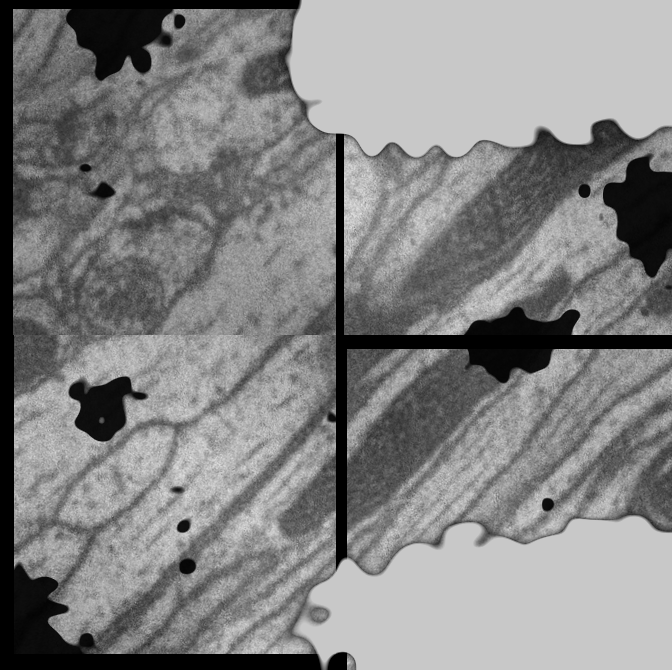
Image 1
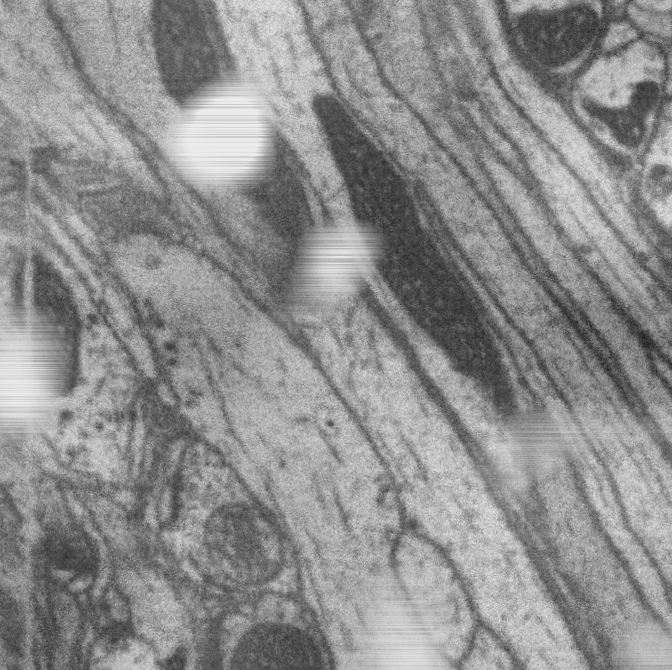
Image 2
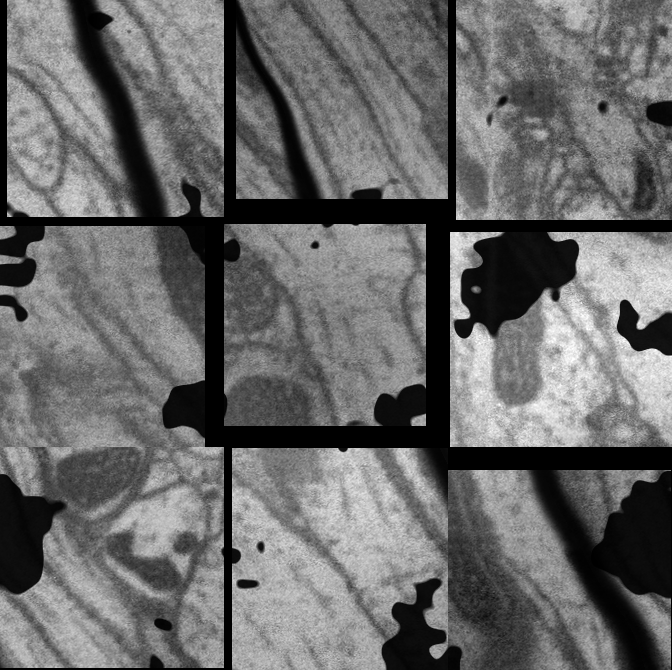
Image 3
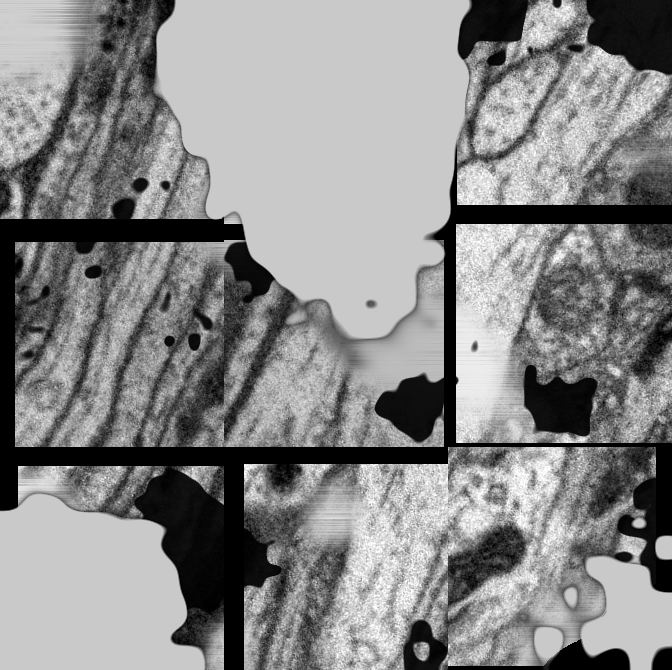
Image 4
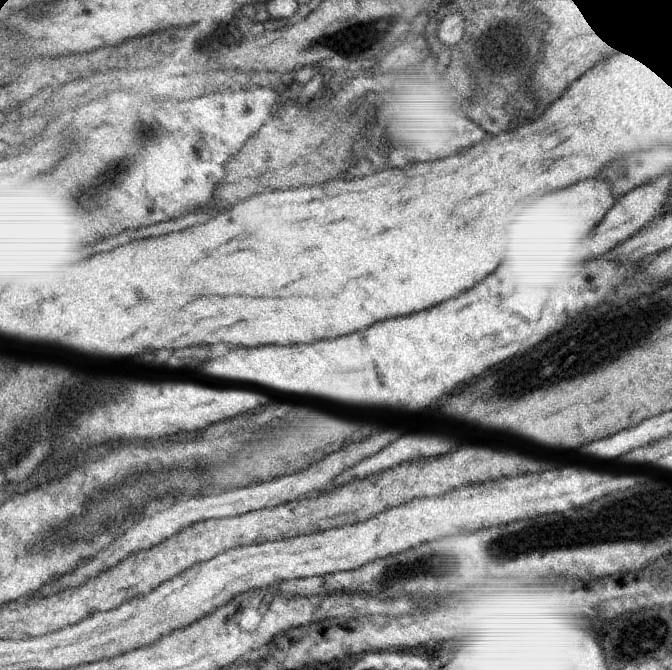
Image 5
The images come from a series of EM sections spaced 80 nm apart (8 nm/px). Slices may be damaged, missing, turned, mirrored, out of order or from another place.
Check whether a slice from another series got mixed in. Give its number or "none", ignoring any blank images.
none

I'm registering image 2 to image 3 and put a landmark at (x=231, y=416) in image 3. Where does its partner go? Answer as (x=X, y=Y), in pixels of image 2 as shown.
(x=244, y=664)

